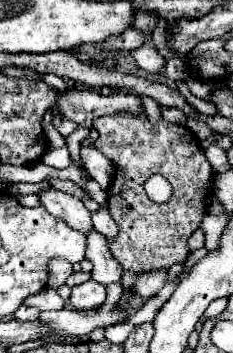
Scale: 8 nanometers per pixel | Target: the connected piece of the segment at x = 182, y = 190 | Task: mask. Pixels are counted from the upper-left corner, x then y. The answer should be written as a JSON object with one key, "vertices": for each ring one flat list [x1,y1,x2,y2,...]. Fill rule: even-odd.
{"vertices":[[117,112,101,116,93,122,93,128,99,132,95,148,101,150,115,166,107,210,119,226,119,236,109,244,115,260,123,266,123,288,131,290,139,274,169,270,173,264,185,262,189,254,187,240,207,214,213,170,199,142,185,126,171,124,167,120,153,126,145,114,135,118,131,112],[153,174,167,176,173,186,173,196,165,204,151,202,143,190,145,180]]}

